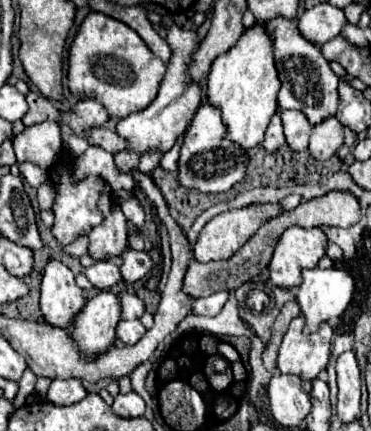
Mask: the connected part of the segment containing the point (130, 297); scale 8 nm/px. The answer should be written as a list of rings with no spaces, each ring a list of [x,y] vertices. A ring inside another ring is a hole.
[[[122,293],[122,319],[140,319],[144,313],[144,303],[134,293]]]

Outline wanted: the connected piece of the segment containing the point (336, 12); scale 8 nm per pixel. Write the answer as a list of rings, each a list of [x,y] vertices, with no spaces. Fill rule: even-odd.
[[[320,3],[312,9],[306,9],[298,17],[298,29],[304,39],[314,45],[322,45],[336,35],[340,35],[342,27],[346,25],[346,17],[342,9],[334,9],[330,3]]]

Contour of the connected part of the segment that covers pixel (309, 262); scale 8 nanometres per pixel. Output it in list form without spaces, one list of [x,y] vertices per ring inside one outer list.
[[[290,227],[276,245],[270,263],[270,283],[282,289],[294,289],[302,283],[302,269],[316,267],[324,257],[328,237],[322,229]]]

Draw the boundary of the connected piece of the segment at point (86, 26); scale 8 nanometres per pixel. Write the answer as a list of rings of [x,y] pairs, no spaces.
[[[90,11],[70,45],[70,93],[80,99],[96,99],[106,107],[110,119],[122,119],[130,113],[146,109],[158,93],[164,71],[166,63],[150,51],[134,29],[104,13]]]

